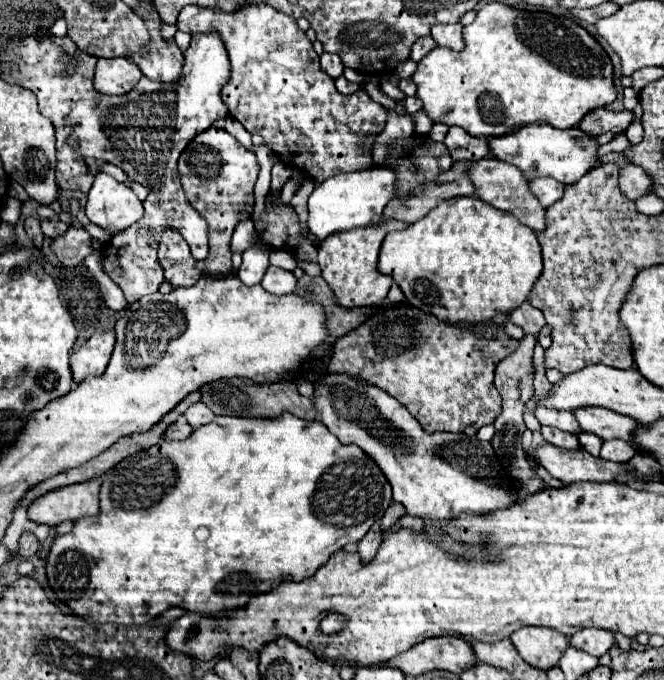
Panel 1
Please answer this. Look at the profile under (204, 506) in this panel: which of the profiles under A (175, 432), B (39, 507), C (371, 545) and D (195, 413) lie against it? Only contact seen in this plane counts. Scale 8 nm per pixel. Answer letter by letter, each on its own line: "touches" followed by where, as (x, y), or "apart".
A: touches (177, 439)
B: touches (99, 503)
C: touches (366, 532)
D: touches (206, 423)

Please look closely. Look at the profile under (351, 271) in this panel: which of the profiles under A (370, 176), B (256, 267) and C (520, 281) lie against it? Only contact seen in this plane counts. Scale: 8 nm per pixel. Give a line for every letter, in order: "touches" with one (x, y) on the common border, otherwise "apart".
A: touches (347, 229)
B: apart
C: touches (380, 250)

